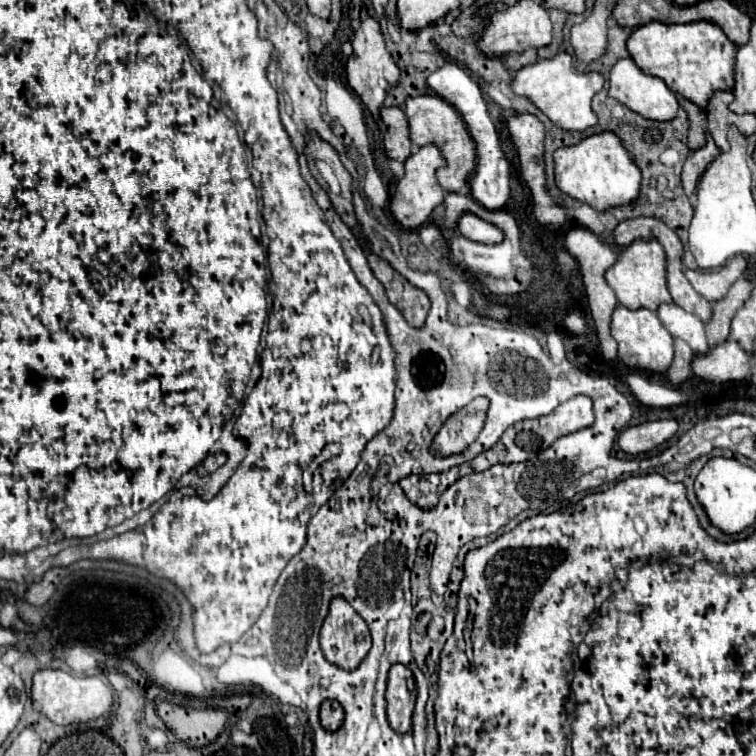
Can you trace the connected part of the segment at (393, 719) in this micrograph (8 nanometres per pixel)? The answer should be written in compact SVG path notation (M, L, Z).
M394 665L388 673L388 723L396 733L412 733L416 691L412 689L414 675L404 665Z

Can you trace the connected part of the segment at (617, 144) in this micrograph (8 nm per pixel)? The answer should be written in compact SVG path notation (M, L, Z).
M604 131L592 135L578 145L558 149L554 153L556 161L556 185L570 197L588 203L596 211L608 211L612 207L632 205L640 195L642 171L636 165L634 157L622 145L620 137Z

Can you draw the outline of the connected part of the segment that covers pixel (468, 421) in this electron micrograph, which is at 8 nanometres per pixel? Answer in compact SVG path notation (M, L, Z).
M476 397L458 413L450 415L442 425L440 433L434 437L430 451L442 457L464 453L466 447L474 443L480 431L484 429L488 405L490 401L486 397Z

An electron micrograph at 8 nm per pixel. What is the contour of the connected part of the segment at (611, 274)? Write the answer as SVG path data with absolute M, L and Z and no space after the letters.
M636 239L618 261L606 271L606 281L614 289L620 305L628 309L650 309L656 311L662 303L672 303L666 283L666 253L658 241L642 241Z

